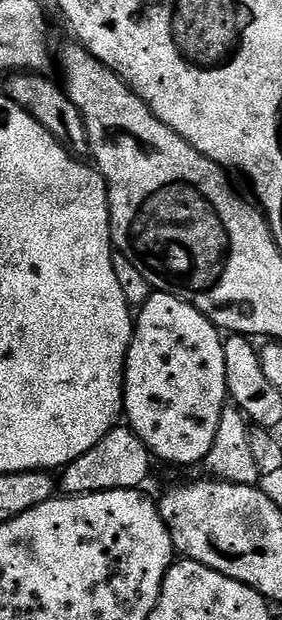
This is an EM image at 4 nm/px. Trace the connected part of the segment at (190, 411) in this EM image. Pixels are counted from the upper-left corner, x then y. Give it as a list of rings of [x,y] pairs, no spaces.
[[[153,292],[136,311],[133,343],[125,357],[123,414],[129,429],[137,433],[139,440],[143,440],[154,459],[162,458],[177,466],[193,466],[196,462],[197,465],[204,463],[207,452],[211,452],[211,444],[215,444],[215,431],[219,428],[219,416],[227,405],[224,347],[222,331],[207,316],[203,316],[203,312],[181,298]]]

